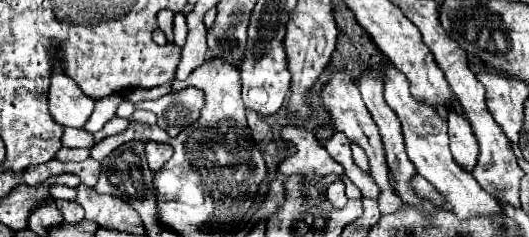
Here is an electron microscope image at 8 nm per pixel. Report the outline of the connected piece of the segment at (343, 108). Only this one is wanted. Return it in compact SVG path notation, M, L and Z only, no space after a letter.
M335 71L335 73L329 77L329 81L325 83L325 89L319 91L319 103L321 103L321 107L327 111L329 119L331 119L333 125L335 125L335 129L337 129L337 131L343 131L343 133L349 137L349 141L355 141L355 143L359 143L359 145L365 149L365 153L367 153L367 157L369 157L369 167L371 167L369 173L371 173L371 177L375 179L375 183L379 185L379 189L381 189L381 195L379 195L381 215L389 215L389 213L397 211L403 201L401 201L401 197L397 197L397 193L395 193L395 191L391 189L391 185L389 185L387 165L385 165L385 155L383 155L383 143L381 143L379 129L377 129L377 125L373 123L373 119L371 119L371 115L369 115L369 111L367 111L367 107L365 107L365 103L363 103L363 99L361 99L361 93L359 93L357 85L353 83L353 79L351 79L345 71Z

